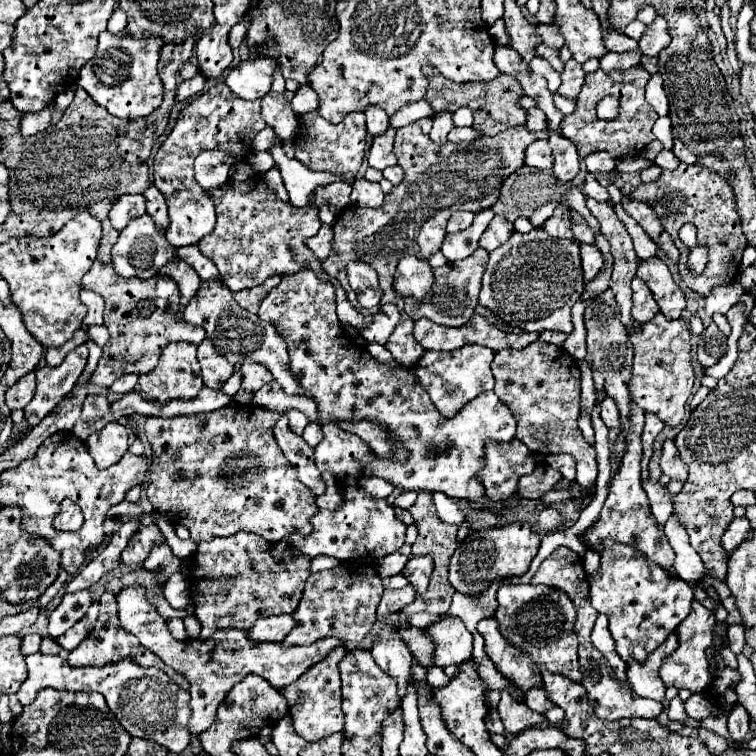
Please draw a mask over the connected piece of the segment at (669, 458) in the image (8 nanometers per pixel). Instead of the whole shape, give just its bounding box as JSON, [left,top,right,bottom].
[659,440,687,482]

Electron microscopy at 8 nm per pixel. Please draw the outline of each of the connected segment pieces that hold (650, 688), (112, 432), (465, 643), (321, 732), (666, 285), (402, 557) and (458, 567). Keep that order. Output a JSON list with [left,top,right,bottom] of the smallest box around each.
[[627,632,677,702],[85,422,129,468],[425,614,473,668],[281,646,343,742],[637,258,685,320],[377,544,411,578],[449,522,539,598]]

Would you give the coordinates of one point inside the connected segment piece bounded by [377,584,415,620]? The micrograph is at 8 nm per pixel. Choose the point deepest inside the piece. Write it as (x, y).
(393, 601)

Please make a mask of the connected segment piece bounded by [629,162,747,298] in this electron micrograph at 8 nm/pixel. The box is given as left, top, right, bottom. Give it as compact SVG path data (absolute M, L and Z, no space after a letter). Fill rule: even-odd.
M679 164L675 170L663 170L661 176L655 182L645 182L639 184L631 194L631 200L639 200L649 204L659 220L661 226L667 234L671 234L671 238L675 240L677 248L681 250L681 258L679 258L679 272L683 282L697 294L701 296L709 296L715 288L719 286L729 286L737 276L739 276L739 266L741 266L741 254L747 246L747 238L743 238L741 232L741 224L739 224L739 216L735 212L735 202L733 202L733 190L731 186L713 170L693 164ZM691 222L697 228L697 244L705 246L707 252L707 266L701 274L693 274L687 268L687 260L689 260L689 246L685 246L677 232L679 228Z

